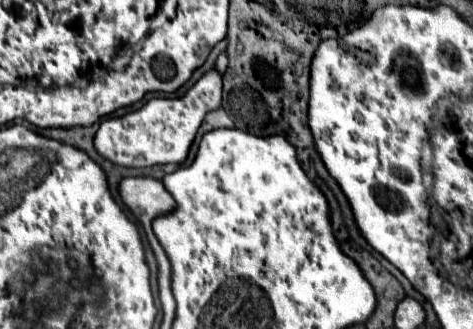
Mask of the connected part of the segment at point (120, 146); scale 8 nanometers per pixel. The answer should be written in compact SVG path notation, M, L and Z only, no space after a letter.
M213 67L183 97L155 97L137 111L105 119L95 133L93 145L101 157L123 167L183 163L205 115L221 107L221 89L223 75Z

